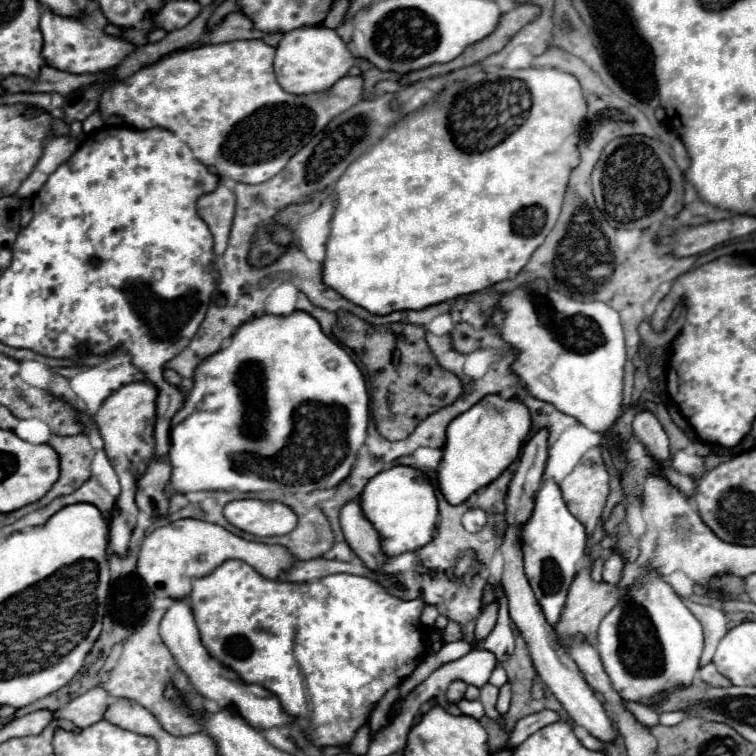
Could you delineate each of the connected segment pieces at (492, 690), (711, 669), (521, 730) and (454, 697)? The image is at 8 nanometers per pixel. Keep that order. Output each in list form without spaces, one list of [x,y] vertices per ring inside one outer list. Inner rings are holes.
[[[485,684],[485,686],[481,688],[479,700],[481,700],[481,704],[485,706],[485,714],[487,714],[491,720],[495,720],[495,724],[497,724],[499,728],[505,728],[505,720],[503,720],[501,714],[495,710],[497,696],[499,696],[499,688],[493,686],[493,684]]]
[[[713,662],[701,666],[699,672],[697,672],[697,676],[699,676],[701,680],[705,680],[707,684],[711,684],[711,686],[729,686],[729,680],[717,672],[717,668],[715,668]]]
[[[543,710],[543,712],[537,712],[537,714],[531,714],[531,716],[525,716],[517,722],[517,726],[513,728],[511,732],[511,748],[519,746],[521,742],[525,742],[531,734],[535,734],[539,728],[547,726],[547,724],[553,724],[559,720],[559,714],[553,712],[553,710]]]
[[[455,680],[453,684],[449,684],[449,688],[447,688],[447,702],[449,704],[457,704],[459,700],[463,700],[465,688],[467,688],[467,684],[461,682],[461,680]]]

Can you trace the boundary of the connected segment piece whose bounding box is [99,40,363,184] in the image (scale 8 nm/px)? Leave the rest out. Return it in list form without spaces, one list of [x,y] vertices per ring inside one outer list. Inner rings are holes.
[[[235,40],[235,42],[207,44],[207,46],[199,46],[199,48],[189,48],[189,50],[173,52],[173,54],[163,56],[159,62],[137,70],[133,76],[109,84],[109,86],[103,90],[103,94],[99,96],[99,112],[101,112],[103,116],[121,116],[125,124],[136,129],[143,130],[157,127],[171,130],[171,132],[175,132],[185,144],[189,144],[189,148],[193,150],[193,154],[195,154],[195,158],[197,158],[199,162],[203,162],[205,166],[213,166],[219,178],[223,178],[223,180],[229,178],[229,180],[233,180],[233,182],[245,182],[245,184],[259,184],[259,182],[265,182],[265,180],[273,178],[277,172],[281,172],[281,170],[285,168],[285,164],[287,164],[317,132],[321,132],[335,116],[339,116],[341,112],[345,112],[345,108],[351,108],[353,104],[357,104],[357,102],[363,98],[363,96],[361,96],[361,86],[363,86],[361,76],[357,76],[357,78],[353,78],[353,76],[343,76],[341,80],[337,80],[337,84],[333,84],[333,88],[329,88],[329,90],[325,90],[325,92],[313,92],[313,94],[301,94],[301,96],[289,94],[289,92],[285,92],[285,90],[277,84],[277,80],[275,80],[275,74],[273,74],[273,56],[275,56],[275,48],[269,46],[269,44],[265,44],[263,40]]]

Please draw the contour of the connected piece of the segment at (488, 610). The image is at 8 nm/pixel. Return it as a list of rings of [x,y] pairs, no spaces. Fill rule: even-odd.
[[[493,600],[493,602],[487,604],[487,606],[483,608],[483,612],[479,614],[479,618],[477,618],[477,628],[475,628],[475,636],[477,636],[479,640],[487,638],[489,632],[493,630],[495,618],[497,618],[497,610],[499,610],[499,602]]]

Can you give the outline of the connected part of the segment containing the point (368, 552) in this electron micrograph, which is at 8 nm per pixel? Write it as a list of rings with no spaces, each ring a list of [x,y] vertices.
[[[349,500],[347,504],[343,504],[339,522],[347,544],[363,560],[363,564],[371,570],[383,568],[387,556],[381,552],[381,538],[371,522],[363,516],[359,500]]]

